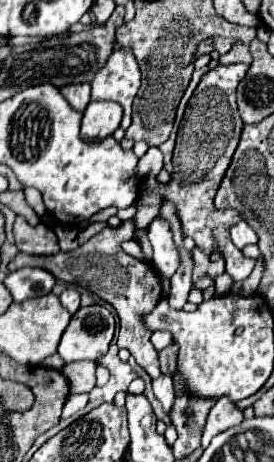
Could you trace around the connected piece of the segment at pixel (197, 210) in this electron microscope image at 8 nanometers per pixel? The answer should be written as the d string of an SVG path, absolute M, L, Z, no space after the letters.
M219 64L217 68L211 68L201 78L199 86L195 88L195 92L185 108L185 116L183 116L179 132L177 132L177 144L175 144L173 154L181 154L181 158L177 158L177 162L175 162L175 170L179 170L179 172L173 172L171 182L167 186L157 184L155 180L151 182L151 178L147 178L143 184L143 194L157 192L165 200L175 202L183 228L187 228L187 236L195 238L197 246L203 246L203 250L207 254L211 254L211 252L223 254L225 270L227 270L227 274L231 274L231 278L235 282L245 280L255 266L255 260L245 258L241 254L241 250L231 246L231 240L229 240L229 228L243 220L243 214L235 208L217 210L213 206L213 198L227 172L227 166L231 164L231 156L239 144L243 120L237 112L235 90L237 90L237 84L247 74L247 68L249 66L245 66L245 64L231 64L231 66Z

